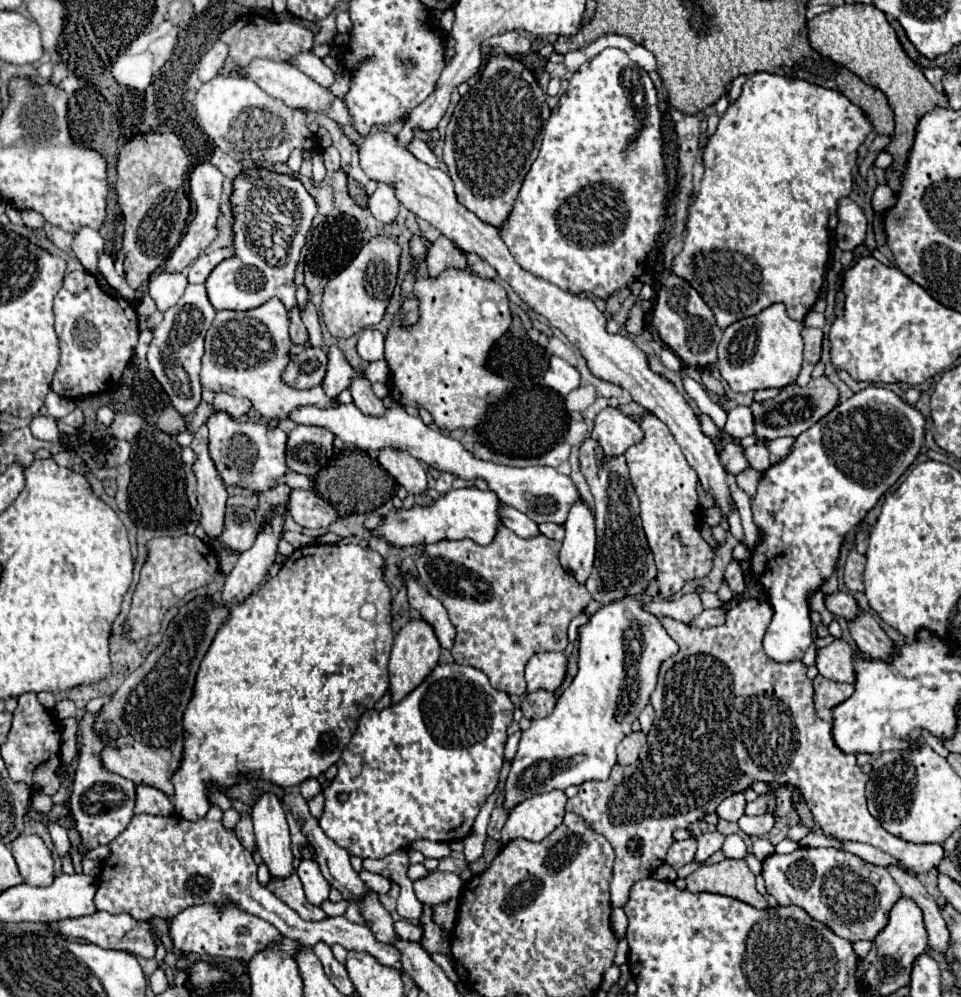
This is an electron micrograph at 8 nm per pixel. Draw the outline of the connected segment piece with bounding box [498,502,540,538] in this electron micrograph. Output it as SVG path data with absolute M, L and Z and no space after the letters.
M500 502L498 504L498 512L500 512L500 520L504 522L504 526L508 526L512 532L516 532L518 536L522 538L532 538L532 536L538 536L538 524L532 522L526 514L518 512L516 508Z

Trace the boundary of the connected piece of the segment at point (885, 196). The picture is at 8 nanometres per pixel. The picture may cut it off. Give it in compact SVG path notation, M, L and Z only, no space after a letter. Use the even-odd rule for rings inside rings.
M878 186L872 198L872 206L876 212L884 212L888 208L892 208L892 204L896 204L896 194L888 188L888 186Z

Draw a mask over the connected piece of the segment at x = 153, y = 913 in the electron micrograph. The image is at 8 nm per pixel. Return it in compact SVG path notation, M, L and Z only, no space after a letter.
M212 806L202 820L190 822L180 816L150 816L138 814L128 828L110 842L112 854L102 862L98 876L98 892L94 904L110 914L132 914L136 920L164 918L170 920L182 910L196 904L234 904L272 926L284 936L298 940L304 946L326 942L340 944L346 950L368 952L384 966L400 968L400 954L394 946L380 944L364 924L352 924L342 916L324 918L320 922L302 920L292 908L278 900L256 878L256 862L240 844L234 830L222 826L222 810Z

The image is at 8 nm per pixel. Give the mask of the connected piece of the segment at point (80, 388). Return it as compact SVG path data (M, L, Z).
M70 272L54 298L56 334L60 338L60 364L51 390L64 398L82 398L120 387L122 372L138 344L138 318L124 298L106 294L90 272Z

